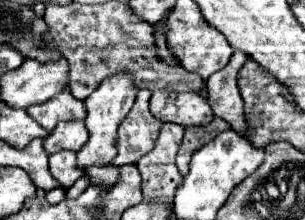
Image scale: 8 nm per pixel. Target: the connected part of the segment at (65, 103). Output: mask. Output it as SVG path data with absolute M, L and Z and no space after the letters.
M61 92L59 96L53 96L47 100L47 104L37 104L27 108L29 116L37 120L47 132L55 128L57 122L61 120L85 120L85 106L81 100L73 98L71 92Z

